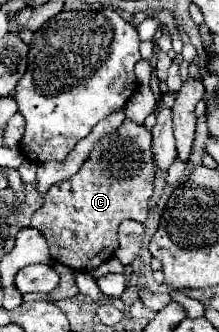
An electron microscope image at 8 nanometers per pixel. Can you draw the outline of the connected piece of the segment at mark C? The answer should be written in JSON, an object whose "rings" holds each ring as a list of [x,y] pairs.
{"rings":[[[125,121],[113,135],[105,135],[95,145],[89,159],[73,177],[49,187],[43,205],[31,217],[31,227],[45,235],[53,261],[75,271],[93,273],[117,251],[117,227],[121,221],[135,219],[145,223],[153,177],[151,133],[143,125]]]}

